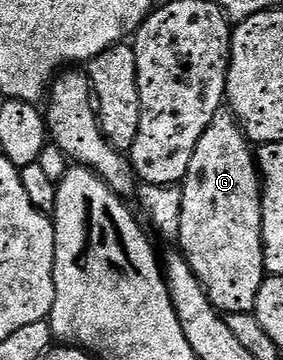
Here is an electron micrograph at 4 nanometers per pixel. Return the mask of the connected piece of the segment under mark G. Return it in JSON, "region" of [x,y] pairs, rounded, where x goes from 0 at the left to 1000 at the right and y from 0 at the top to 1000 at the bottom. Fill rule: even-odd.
{"region":[[[784,294],[756,317],[742,350],[728,350],[728,372],[700,383],[700,406],[686,406],[686,439],[671,439],[671,472],[657,472],[657,494],[643,503],[640,644],[629,664],[633,697],[714,783],[749,847],[781,872],[905,864],[912,806],[940,764],[922,531],[926,503],[894,403],[848,358],[820,303]]]}

